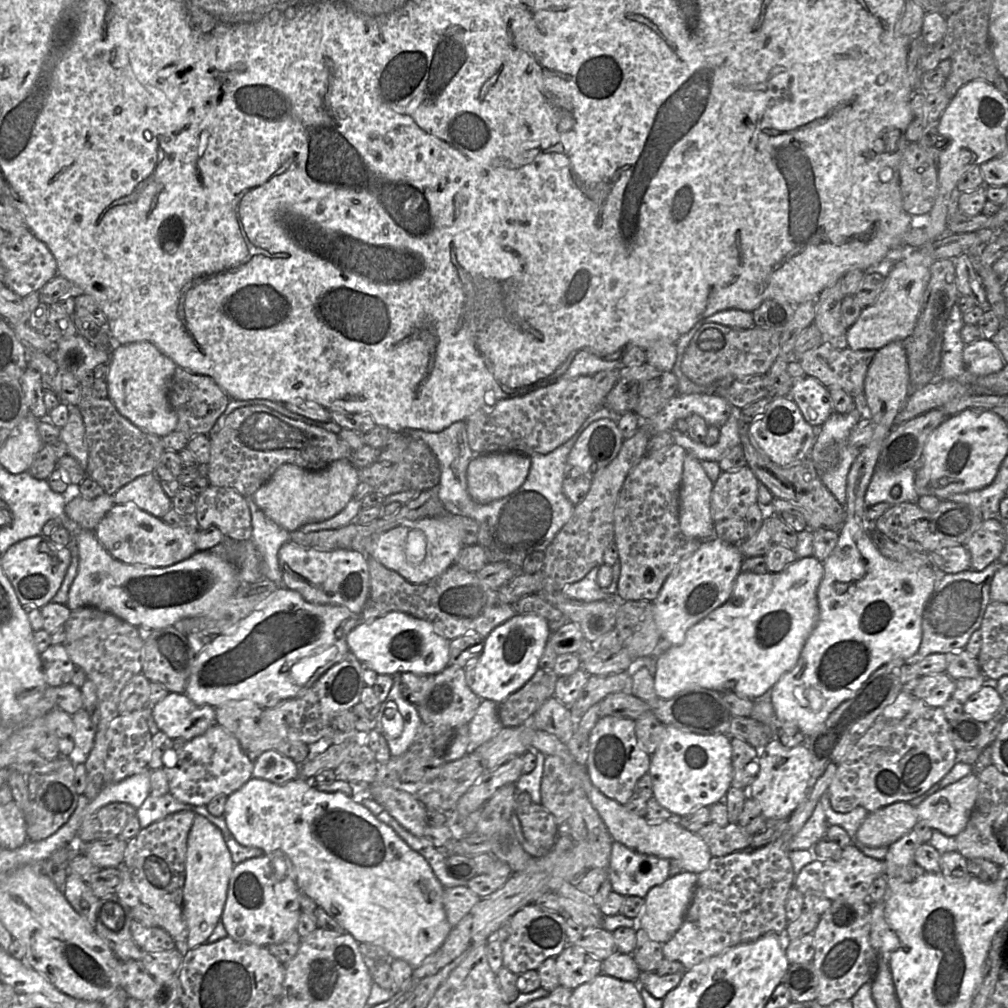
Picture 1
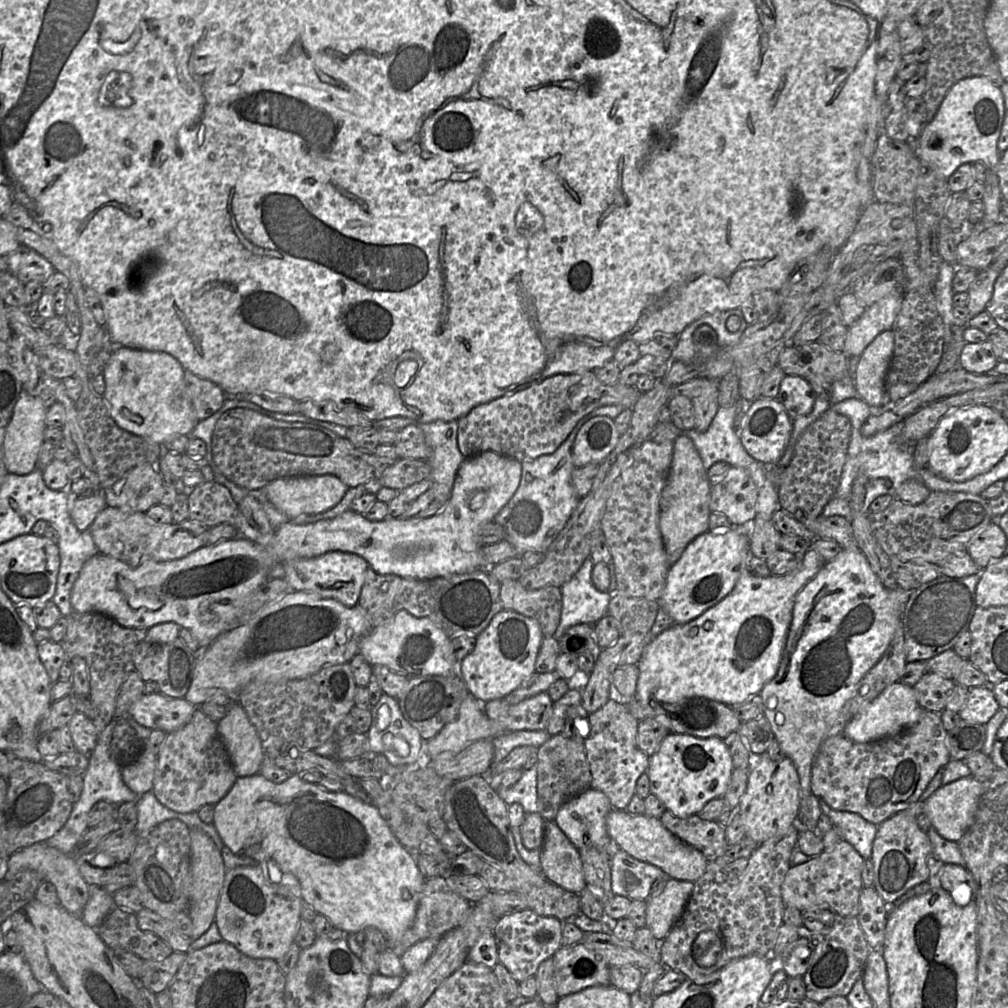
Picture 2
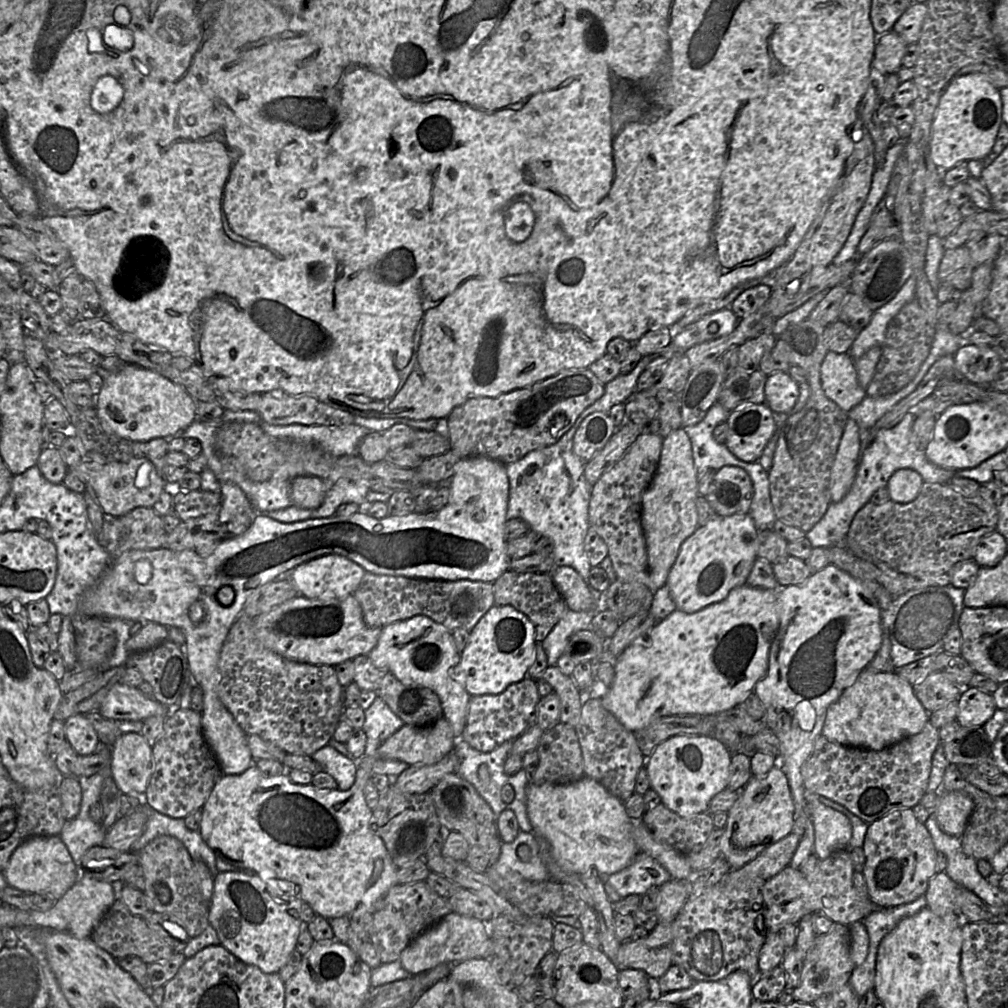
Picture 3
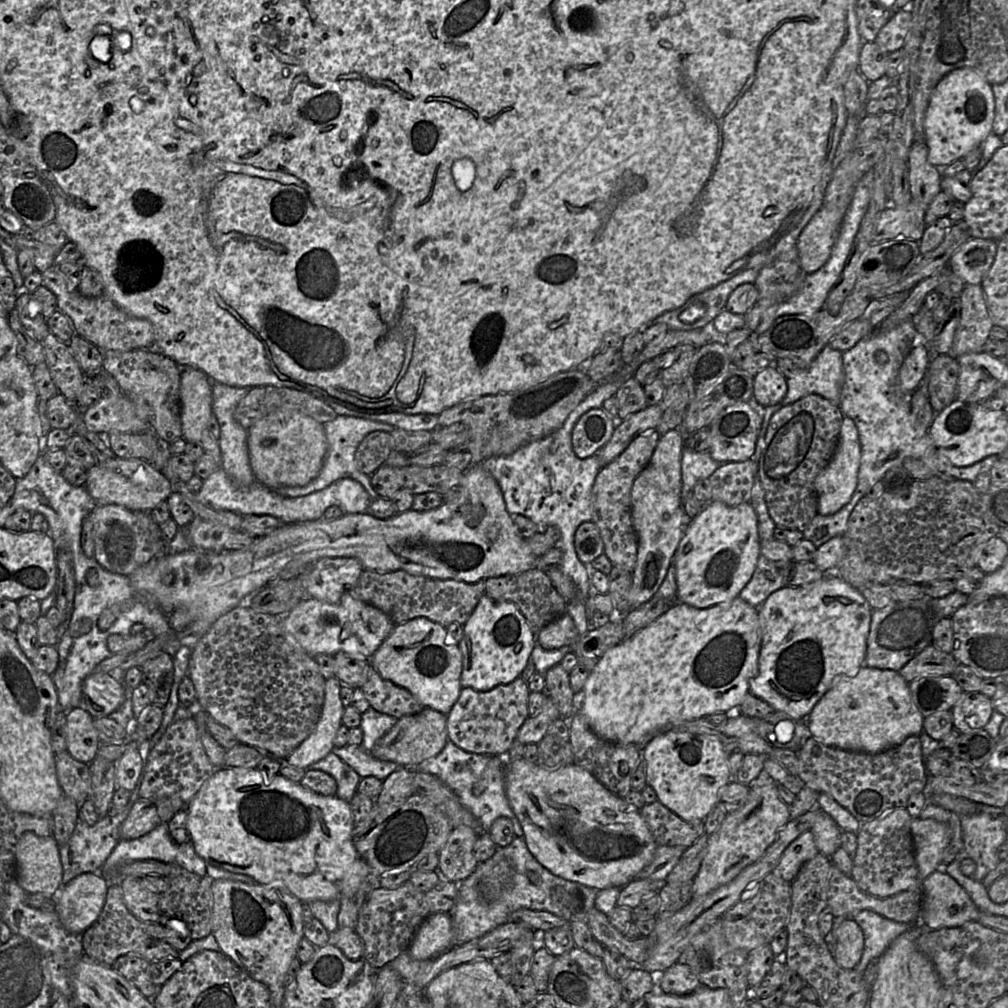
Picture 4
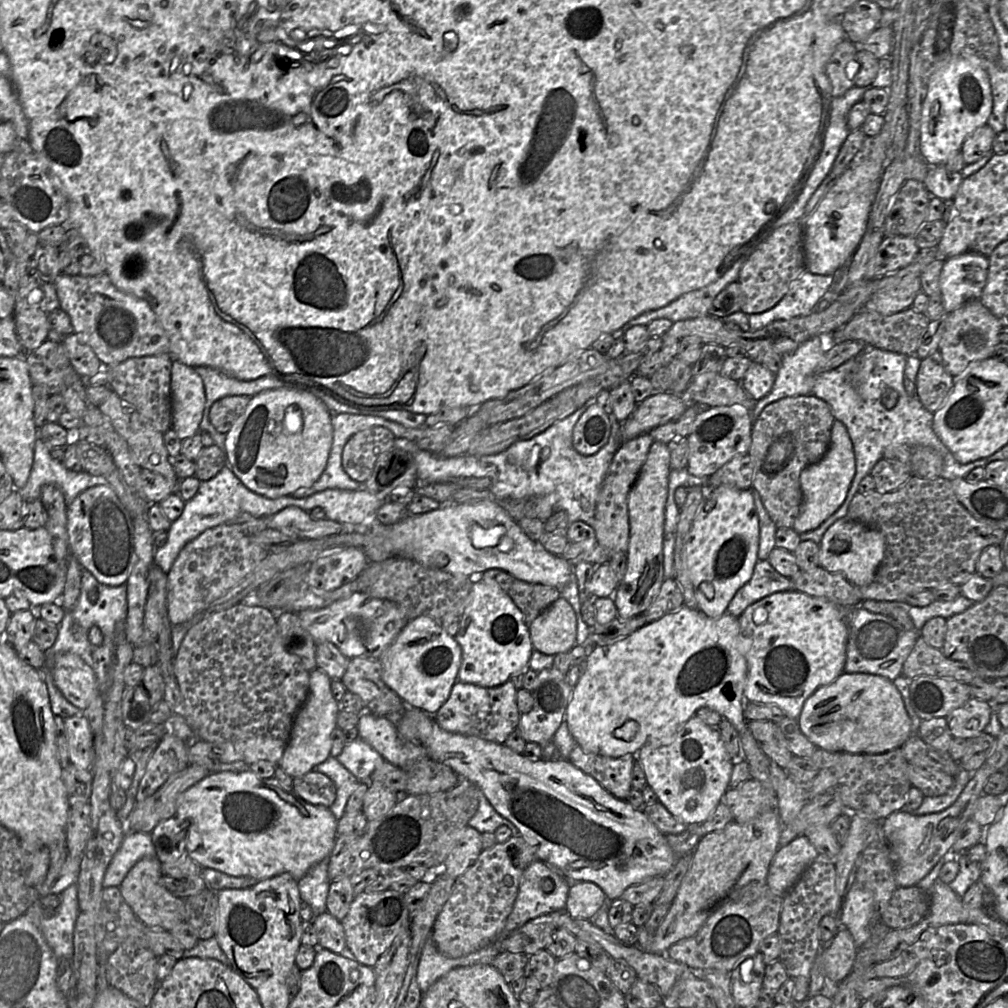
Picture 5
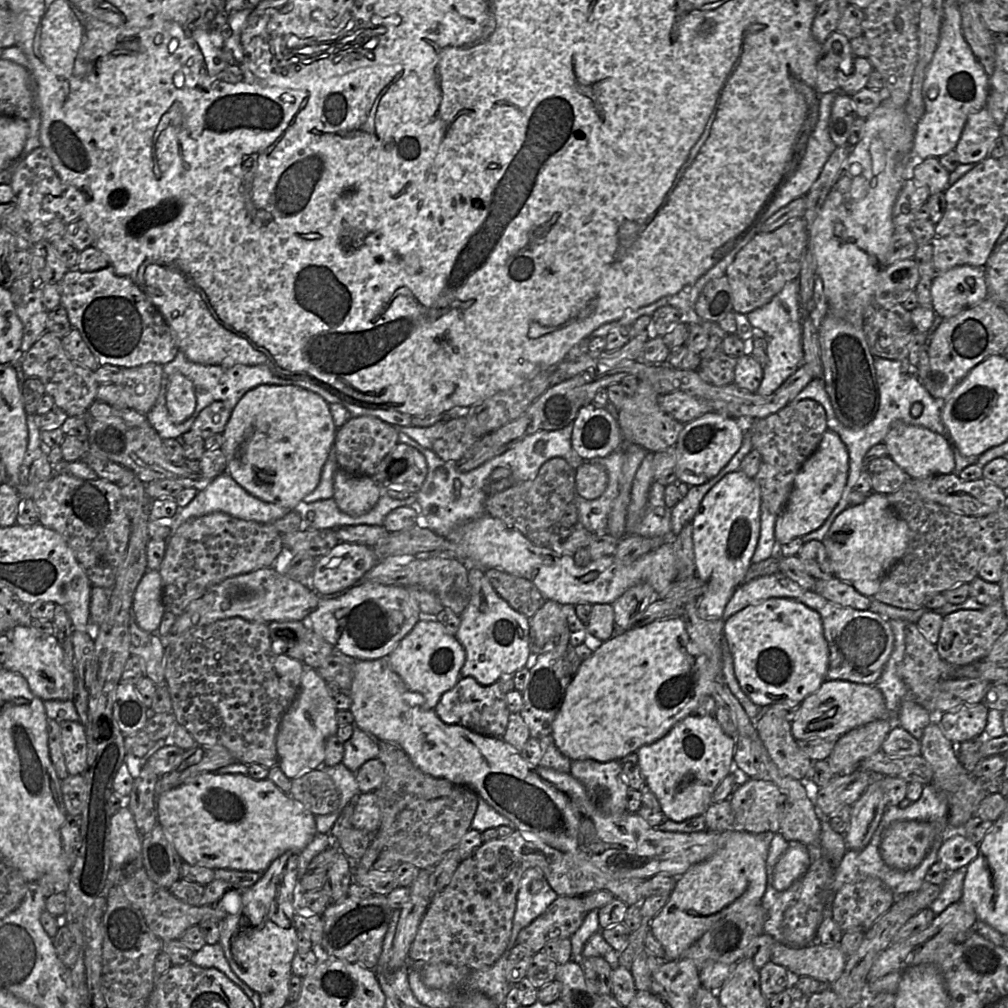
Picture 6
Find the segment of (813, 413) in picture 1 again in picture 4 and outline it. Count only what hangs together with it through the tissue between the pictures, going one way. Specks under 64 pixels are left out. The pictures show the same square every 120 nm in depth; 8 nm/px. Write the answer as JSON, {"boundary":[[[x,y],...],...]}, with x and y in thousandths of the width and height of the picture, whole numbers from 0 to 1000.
{"boundary":[[[765,362],[748,373],[747,401],[757,404],[773,401],[781,387],[781,375]]]}

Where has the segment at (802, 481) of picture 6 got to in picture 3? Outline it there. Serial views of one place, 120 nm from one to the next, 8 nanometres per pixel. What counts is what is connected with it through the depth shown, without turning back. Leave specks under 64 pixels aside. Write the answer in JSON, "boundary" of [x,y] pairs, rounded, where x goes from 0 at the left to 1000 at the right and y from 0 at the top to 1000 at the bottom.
{"boundary":[[[841,415],[823,471],[824,498],[832,498],[843,486],[853,455],[853,433],[850,420]]]}

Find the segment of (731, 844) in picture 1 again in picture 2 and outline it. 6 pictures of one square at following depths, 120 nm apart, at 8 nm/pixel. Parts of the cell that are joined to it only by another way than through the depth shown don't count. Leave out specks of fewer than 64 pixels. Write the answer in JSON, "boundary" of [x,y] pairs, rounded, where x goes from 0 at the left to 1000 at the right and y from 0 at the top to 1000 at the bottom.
{"boundary":[[[661,804],[654,812],[667,827],[697,846],[703,855],[708,855],[722,842],[719,821],[711,814],[703,814],[687,809],[675,812]]]}

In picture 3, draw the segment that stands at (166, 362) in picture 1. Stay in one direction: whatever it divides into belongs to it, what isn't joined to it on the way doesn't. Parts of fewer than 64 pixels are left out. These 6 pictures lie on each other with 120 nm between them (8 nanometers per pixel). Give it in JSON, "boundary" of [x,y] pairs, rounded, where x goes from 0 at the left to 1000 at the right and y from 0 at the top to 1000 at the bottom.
{"boundary":[[[128,360],[115,369],[104,371],[100,388],[94,395],[94,405],[107,428],[131,438],[168,436],[179,432],[194,416],[194,398],[181,382]]]}

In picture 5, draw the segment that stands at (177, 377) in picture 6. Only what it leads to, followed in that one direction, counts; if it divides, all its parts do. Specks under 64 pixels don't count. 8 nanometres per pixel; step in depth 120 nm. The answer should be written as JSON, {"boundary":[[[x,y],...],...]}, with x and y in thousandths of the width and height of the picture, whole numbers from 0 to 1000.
{"boundary":[[[172,357],[170,391],[171,426],[181,438],[197,430],[204,398],[199,373],[189,363]]]}

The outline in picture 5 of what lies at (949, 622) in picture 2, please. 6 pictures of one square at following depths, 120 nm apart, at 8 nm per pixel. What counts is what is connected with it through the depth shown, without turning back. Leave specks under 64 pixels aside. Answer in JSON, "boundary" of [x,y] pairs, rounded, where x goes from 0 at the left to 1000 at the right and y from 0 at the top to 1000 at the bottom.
{"boundary":[[[854,601],[841,605],[840,617],[838,668],[862,668],[885,676],[895,670],[897,657],[913,632],[912,626],[900,625],[884,611],[865,608]]]}

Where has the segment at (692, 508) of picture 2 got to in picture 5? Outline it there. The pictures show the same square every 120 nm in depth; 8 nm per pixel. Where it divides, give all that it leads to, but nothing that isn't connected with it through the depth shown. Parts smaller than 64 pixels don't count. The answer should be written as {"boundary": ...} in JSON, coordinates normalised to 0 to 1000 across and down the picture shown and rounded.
{"boundary":[[[650,438],[623,490],[625,533],[621,548],[622,564],[608,589],[612,612],[616,614],[624,614],[639,608],[654,588],[660,575],[658,572],[658,536],[665,467],[663,440]]]}

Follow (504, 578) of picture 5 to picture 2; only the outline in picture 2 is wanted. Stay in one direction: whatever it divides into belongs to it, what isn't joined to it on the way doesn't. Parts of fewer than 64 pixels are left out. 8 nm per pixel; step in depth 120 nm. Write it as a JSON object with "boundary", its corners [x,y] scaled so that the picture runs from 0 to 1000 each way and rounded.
{"boundary":[[[501,575],[496,578],[496,595],[499,604],[533,616],[540,632],[550,630],[558,606],[557,583],[543,581],[523,585],[514,575]]]}

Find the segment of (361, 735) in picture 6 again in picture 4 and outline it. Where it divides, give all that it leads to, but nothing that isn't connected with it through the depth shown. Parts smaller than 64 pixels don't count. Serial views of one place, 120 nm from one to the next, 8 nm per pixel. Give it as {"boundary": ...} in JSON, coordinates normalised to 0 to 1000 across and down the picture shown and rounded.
{"boundary":[[[343,738],[337,742],[331,741],[329,746],[352,764],[358,772],[369,770],[381,774],[389,766],[400,761],[392,756],[372,752],[359,740]]]}

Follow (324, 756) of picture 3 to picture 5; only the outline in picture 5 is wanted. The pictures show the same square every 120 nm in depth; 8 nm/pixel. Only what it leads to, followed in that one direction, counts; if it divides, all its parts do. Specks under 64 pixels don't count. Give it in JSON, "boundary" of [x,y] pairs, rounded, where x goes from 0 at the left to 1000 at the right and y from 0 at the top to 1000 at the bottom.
{"boundary":[[[326,750],[321,756],[312,761],[313,765],[325,770],[333,780],[333,793],[326,801],[331,811],[336,813],[342,807],[342,800],[350,785],[356,780],[354,773],[332,751]]]}

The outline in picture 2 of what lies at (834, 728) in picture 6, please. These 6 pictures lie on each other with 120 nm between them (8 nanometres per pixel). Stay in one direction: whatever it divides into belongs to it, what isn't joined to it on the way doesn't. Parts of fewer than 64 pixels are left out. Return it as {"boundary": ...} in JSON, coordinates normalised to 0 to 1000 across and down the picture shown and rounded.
{"boundary":[[[890,676],[880,681],[866,695],[845,711],[838,719],[835,729],[852,737],[886,731],[907,719],[915,705],[916,702],[911,697],[906,681]]]}

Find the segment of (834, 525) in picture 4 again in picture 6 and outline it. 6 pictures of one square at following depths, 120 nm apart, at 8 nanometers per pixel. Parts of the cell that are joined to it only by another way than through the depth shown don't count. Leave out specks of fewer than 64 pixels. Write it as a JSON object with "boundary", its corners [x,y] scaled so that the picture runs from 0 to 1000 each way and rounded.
{"boundary":[[[867,354],[867,365],[869,368],[871,385],[872,385],[872,405],[864,417],[859,423],[852,427],[846,427],[836,423],[830,416],[827,406],[824,401],[822,392],[818,386],[818,380],[815,375],[807,376],[787,397],[786,399],[792,399],[797,396],[807,396],[813,399],[819,408],[820,424],[822,427],[829,429],[837,441],[840,444],[842,450],[842,468],[840,479],[836,485],[834,494],[822,513],[819,515],[817,520],[809,527],[806,527],[799,532],[795,533],[797,539],[811,536],[816,537],[821,526],[823,525],[825,519],[829,513],[842,502],[841,494],[843,489],[846,487],[846,483],[850,478],[854,468],[858,466],[857,463],[857,453],[860,447],[867,441],[876,438],[878,433],[880,432],[884,422],[888,418],[896,418],[903,422],[911,422],[923,426],[939,436],[941,438],[947,455],[947,465],[946,468],[950,471],[959,462],[962,462],[969,458],[970,452],[956,452],[949,441],[947,440],[941,427],[937,422],[934,416],[934,405],[936,398],[930,397],[923,392],[923,390],[916,384],[913,380],[912,375],[909,371],[898,371],[894,368],[893,357],[883,357],[878,355]]]}

